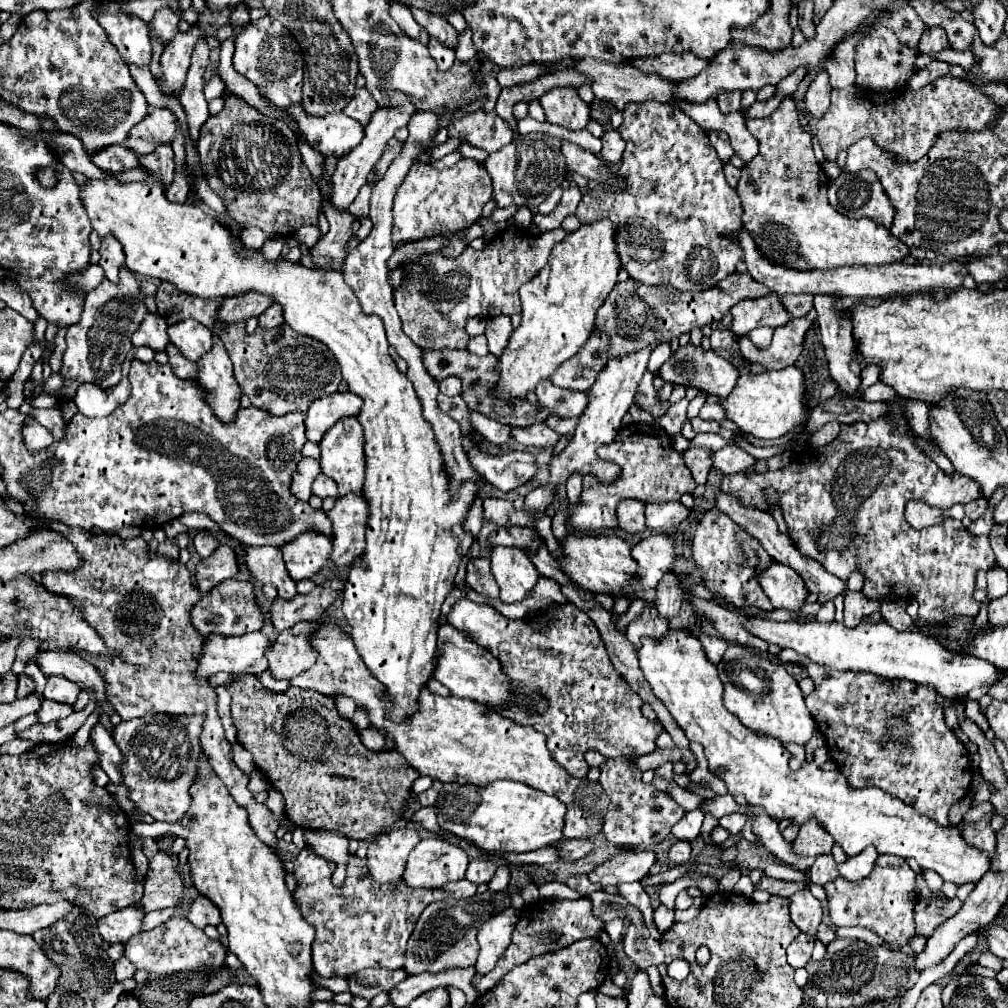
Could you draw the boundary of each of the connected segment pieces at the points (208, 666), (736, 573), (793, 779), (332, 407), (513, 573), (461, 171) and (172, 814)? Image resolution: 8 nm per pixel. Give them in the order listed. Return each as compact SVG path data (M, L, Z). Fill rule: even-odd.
M261 632L243 636L209 634L203 644L197 676L209 678L217 672L231 672L235 676L259 674L267 670L265 650L269 646L271 640Z
M711 508L709 512L705 512L701 522L697 524L697 534L693 540L693 558L695 564L701 568L707 590L723 596L735 608L753 606L763 612L775 610L759 586L759 574L767 570L767 566L771 566L773 558L765 552L757 538L747 534L719 508Z
M669 630L659 640L653 638L641 638L641 648L637 650L639 668L645 676L645 680L651 684L653 694L667 706L673 720L679 724L679 728L685 732L685 736L691 742L697 742L705 748L705 756L709 760L709 770L725 768L723 770L723 782L729 788L731 796L745 796L749 804L763 806L769 816L783 820L791 818L795 824L801 824L807 818L819 820L827 832L833 836L835 842L841 844L847 856L859 854L867 846L875 846L879 854L893 854L901 858L913 858L921 868L929 868L937 872L945 882L953 882L957 886L965 882L977 884L987 872L989 872L989 854L985 850L979 850L965 842L957 826L939 826L931 818L917 814L911 806L899 802L897 798L891 798L891 794L883 794L883 790L867 788L867 790L855 790L847 786L847 780L839 770L823 772L815 762L803 762L799 770L789 768L791 754L783 748L783 744L771 736L759 736L757 732L751 732L751 728L743 726L735 714L731 714L723 706L723 682L717 674L717 666L709 662L701 642L691 636L687 630Z
M335 392L331 396L321 396L311 402L307 410L307 438L311 442L321 442L323 434L341 418L357 416L363 400L351 392Z
M493 548L491 568L501 588L499 600L505 604L525 600L539 580L539 574L529 556L519 548Z
M459 160L451 168L435 170L425 164L413 164L405 180L397 186L393 198L393 242L417 242L423 238L443 236L445 246L441 254L447 258L459 256L465 248L465 232L481 218L483 206L491 200L493 186L491 176L475 160Z
M147 714L113 726L111 736L123 754L119 768L123 774L121 784L127 786L127 796L137 810L163 822L177 822L187 812L187 806L191 804L189 786L197 776L197 760L201 754L199 736L203 722L205 714Z

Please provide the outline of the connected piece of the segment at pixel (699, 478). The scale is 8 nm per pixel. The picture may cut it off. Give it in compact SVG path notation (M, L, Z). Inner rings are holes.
M689 448L683 452L683 460L687 462L687 468L691 470L697 484L705 484L707 474L713 466L713 452L707 448Z

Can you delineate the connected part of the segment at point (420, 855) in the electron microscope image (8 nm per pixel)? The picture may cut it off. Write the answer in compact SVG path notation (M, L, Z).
M423 838L409 854L403 880L411 888L439 888L465 878L467 852L441 838Z

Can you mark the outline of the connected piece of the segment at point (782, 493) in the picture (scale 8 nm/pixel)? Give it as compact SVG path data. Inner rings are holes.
M893 406L891 420L879 418L871 424L857 422L851 426L843 426L839 436L831 444L825 444L821 448L805 448L787 468L773 472L769 470L763 474L743 472L723 476L721 482L721 492L737 498L743 506L771 512L771 502L765 494L767 488L773 488L777 492L777 506L789 528L787 534L801 554L817 560L843 582L853 572L861 572L865 576L863 594L869 598L887 598L889 594L915 598L919 602L917 622L921 624L917 624L917 628L921 634L925 634L925 628L931 628L933 622L935 626L951 626L955 618L963 618L967 622L977 616L979 602L973 600L975 574L979 570L987 570L995 562L989 538L971 536L967 528L953 518L945 518L941 524L925 530L913 530L907 524L903 512L909 500L925 500L931 506L949 510L955 504L967 504L971 500L983 498L983 490L975 480L959 472L953 472L951 476L945 474L933 460L925 456L915 446L911 426L907 424L899 406Z

